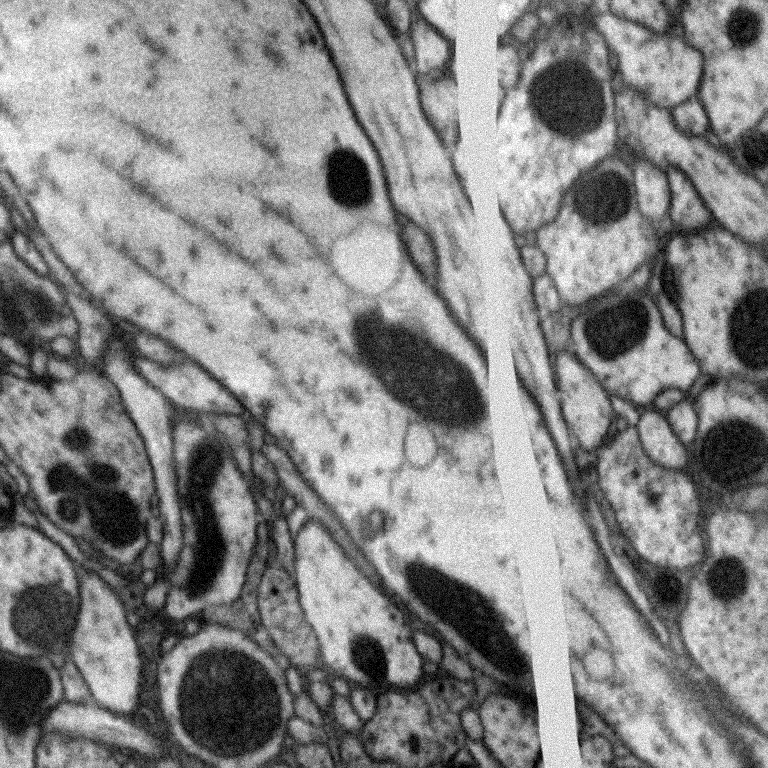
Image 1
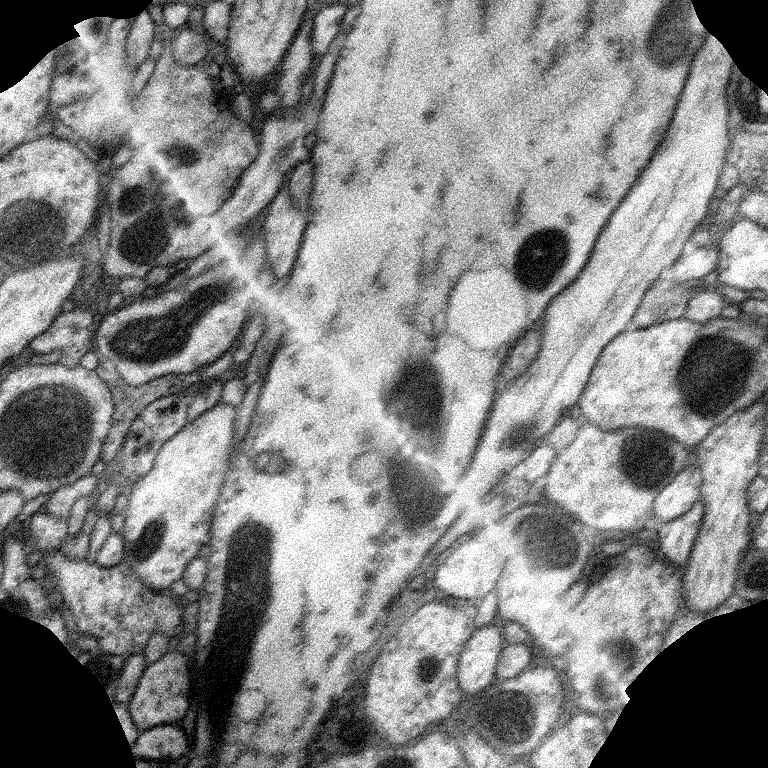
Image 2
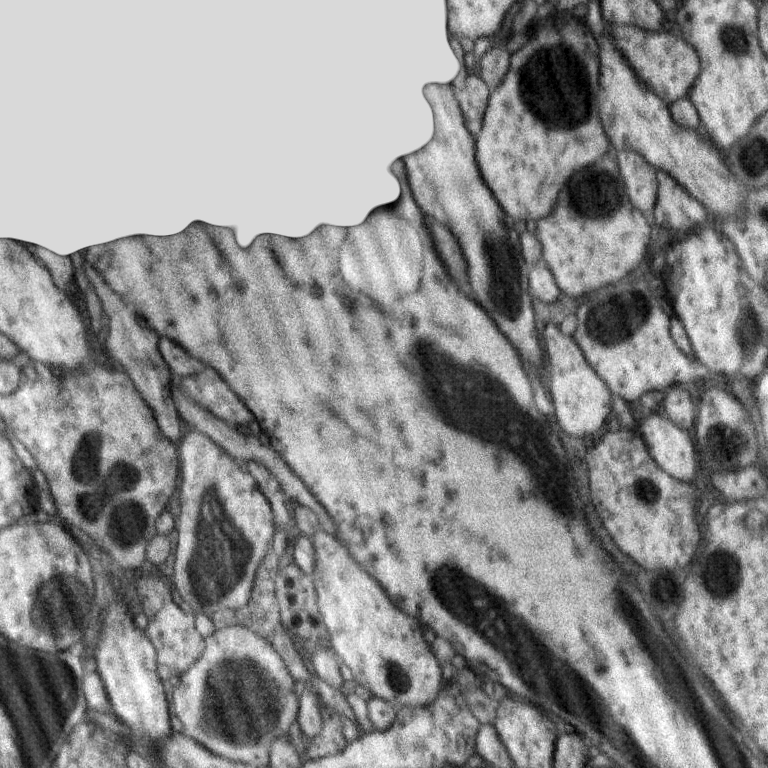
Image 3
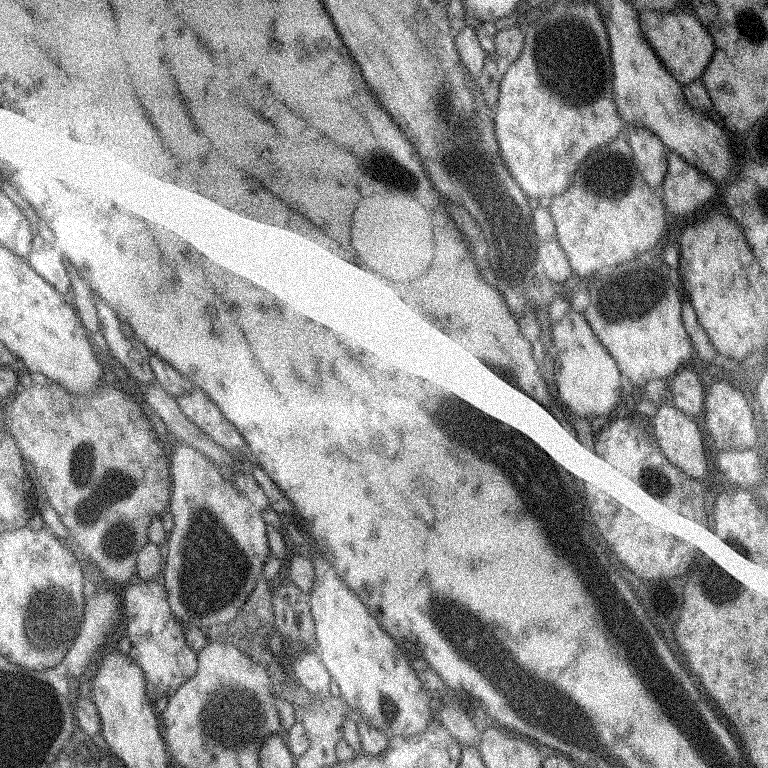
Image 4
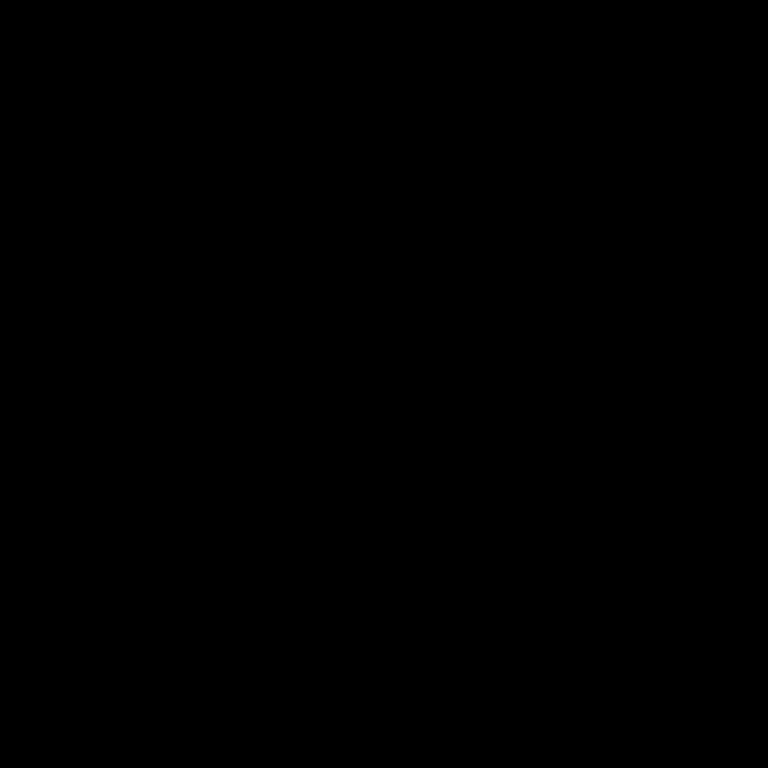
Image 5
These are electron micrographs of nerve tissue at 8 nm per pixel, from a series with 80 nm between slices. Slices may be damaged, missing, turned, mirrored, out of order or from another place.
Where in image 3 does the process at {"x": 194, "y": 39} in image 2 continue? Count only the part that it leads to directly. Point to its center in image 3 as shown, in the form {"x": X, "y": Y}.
{"x": 5, "y": 376}

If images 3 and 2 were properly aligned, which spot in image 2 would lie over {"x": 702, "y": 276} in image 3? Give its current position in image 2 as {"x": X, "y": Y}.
{"x": 633, "y": 595}

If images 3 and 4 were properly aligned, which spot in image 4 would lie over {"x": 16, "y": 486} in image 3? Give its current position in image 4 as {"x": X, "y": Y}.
{"x": 12, "y": 493}

